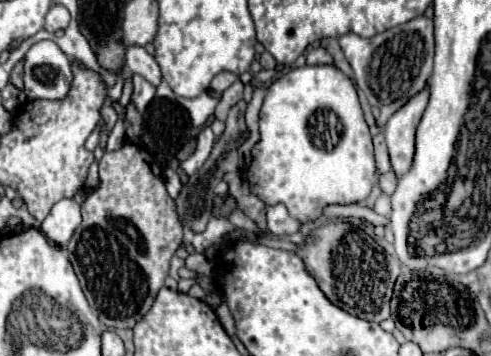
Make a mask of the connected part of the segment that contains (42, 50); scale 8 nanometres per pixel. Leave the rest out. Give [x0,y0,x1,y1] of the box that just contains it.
[19,41,73,101]

